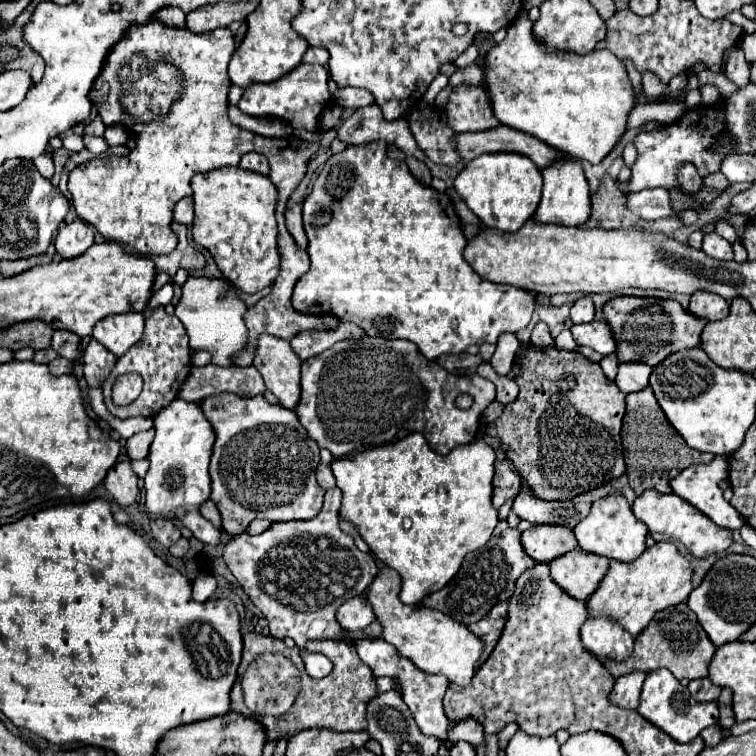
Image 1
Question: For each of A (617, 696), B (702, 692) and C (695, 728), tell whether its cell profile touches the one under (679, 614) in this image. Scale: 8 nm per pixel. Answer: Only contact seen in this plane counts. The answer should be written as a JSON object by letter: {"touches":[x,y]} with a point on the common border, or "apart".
{"A":{"touches":[632,671]},"B":{"touches":[698,678]},"C":{"touches":[667,669]}}

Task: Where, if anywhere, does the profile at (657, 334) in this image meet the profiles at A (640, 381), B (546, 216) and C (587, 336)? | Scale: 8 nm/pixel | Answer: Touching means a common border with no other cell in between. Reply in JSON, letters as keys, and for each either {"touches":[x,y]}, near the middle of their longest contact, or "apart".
{"A":{"touches":[637,361]},"B":"apart","C":{"touches":[612,333]}}

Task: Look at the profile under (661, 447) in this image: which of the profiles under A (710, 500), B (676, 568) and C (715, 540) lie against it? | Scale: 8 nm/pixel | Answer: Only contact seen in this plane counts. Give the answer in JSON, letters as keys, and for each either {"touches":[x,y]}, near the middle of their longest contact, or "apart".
{"A":{"touches":[687,467]},"B":"apart","C":{"touches":[654,489]}}

